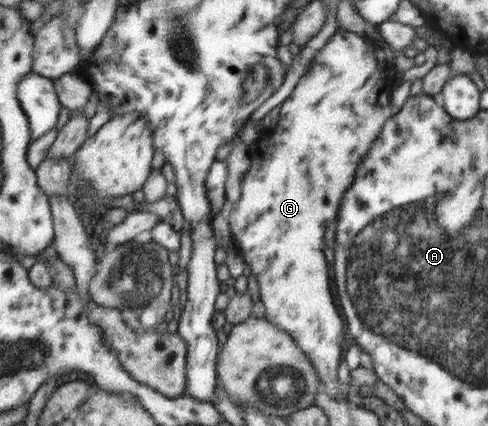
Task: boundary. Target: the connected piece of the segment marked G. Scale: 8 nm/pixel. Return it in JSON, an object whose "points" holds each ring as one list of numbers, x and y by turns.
{"points":[[338,28,330,38,326,41,325,45,318,49,316,54,310,60,311,66,306,68,298,79,295,87,290,92,290,95,281,103,278,117,275,123,271,123,273,126,272,134,262,134,256,142,251,145,249,149,250,166,242,179,240,187,240,202,232,208,230,212,229,224,231,235,234,236,236,242,238,242,238,255,242,258,243,264,248,266,250,274,253,274,254,280,258,285,258,296,264,307,264,316,268,322,273,323,280,330,291,335,291,338,295,341,296,346,299,346,303,351,305,358,309,360,311,366,314,367,315,374,319,377,320,386,323,393,328,394,334,401,338,401,340,405,346,402,341,398,339,390,339,381,336,378,336,366,340,362,340,342,344,340,344,324,334,308,334,302,332,302,332,296,330,296,330,282,328,282,328,268,326,268,326,262,324,262,324,256,322,256,322,228,324,226,334,223,334,216,340,210,340,197,346,189,350,188,352,178,354,178,354,171,356,171,356,165,358,165,368,151,368,147,372,145,374,137,380,131,382,124,386,122,387,118,392,117,396,110,392,108,392,102,387,100,388,93,386,91,384,82,381,81,380,66,378,66,378,58,376,58,376,47,380,45,380,41,376,41,376,37,373,33,369,33,366,36,358,36,356,33,345,31,342,28]]}

